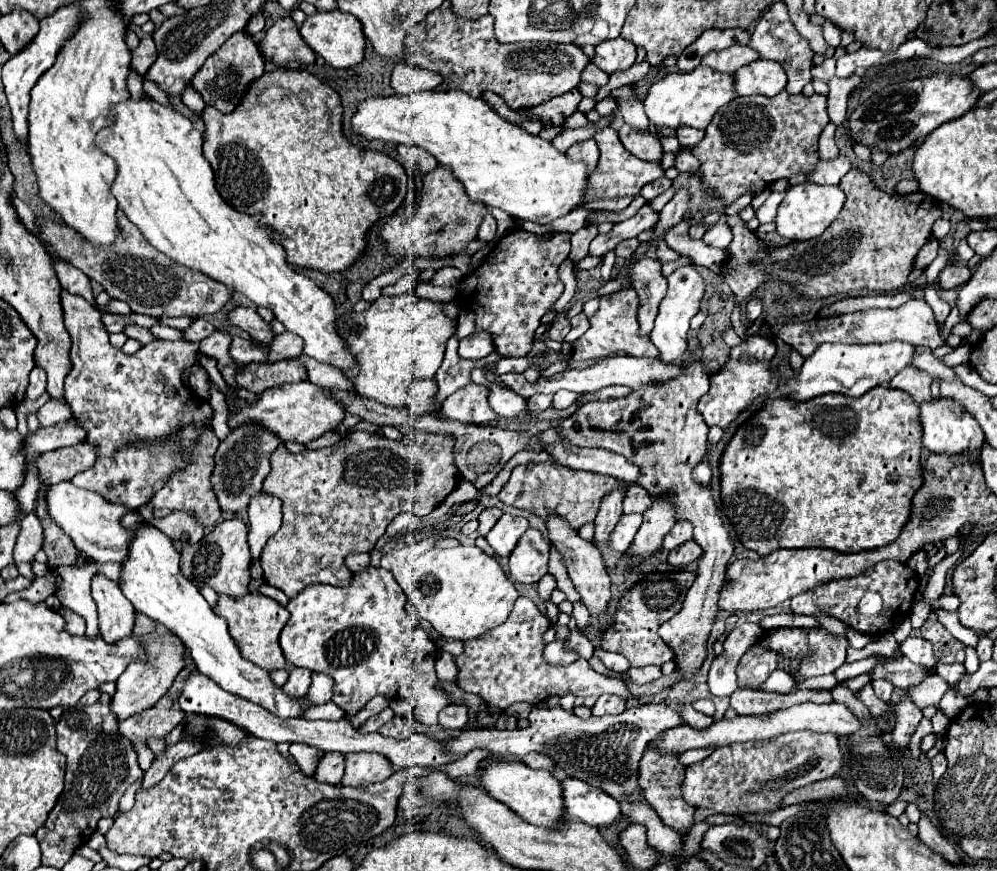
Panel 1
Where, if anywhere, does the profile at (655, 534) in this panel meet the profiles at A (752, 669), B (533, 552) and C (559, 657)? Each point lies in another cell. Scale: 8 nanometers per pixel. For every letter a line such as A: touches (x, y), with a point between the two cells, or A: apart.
A: apart
B: apart
C: apart

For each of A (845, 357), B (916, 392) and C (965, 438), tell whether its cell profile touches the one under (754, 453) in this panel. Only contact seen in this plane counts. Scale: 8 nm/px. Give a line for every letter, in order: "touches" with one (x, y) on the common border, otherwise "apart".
A: touches (839, 393)
B: touches (906, 392)
C: touches (920, 426)

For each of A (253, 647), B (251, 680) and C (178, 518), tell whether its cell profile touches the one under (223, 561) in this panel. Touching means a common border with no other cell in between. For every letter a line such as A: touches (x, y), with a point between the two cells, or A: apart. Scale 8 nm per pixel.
A: touches (233, 598)
B: touches (185, 576)
C: touches (194, 542)

